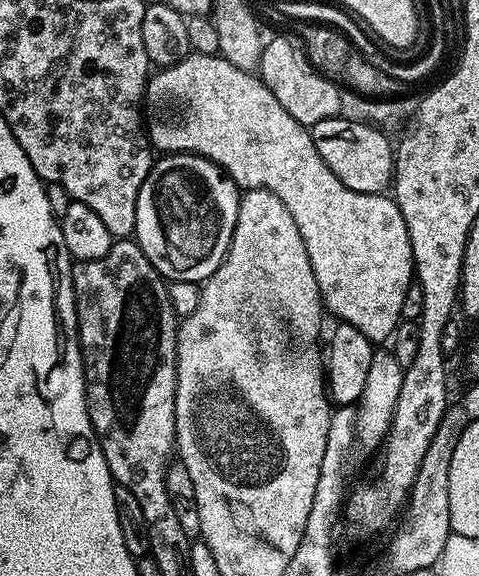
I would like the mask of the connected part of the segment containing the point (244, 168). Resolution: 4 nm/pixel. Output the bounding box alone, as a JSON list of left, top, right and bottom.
[145,51,415,343]

